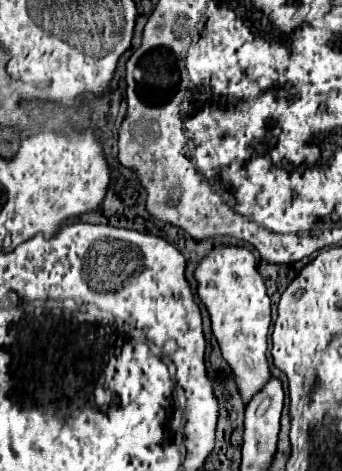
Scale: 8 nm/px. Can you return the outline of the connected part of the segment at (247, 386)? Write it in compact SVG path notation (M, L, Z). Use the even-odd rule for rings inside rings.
M222 245L198 265L196 279L198 295L210 313L212 333L220 345L222 357L232 369L244 405L248 405L248 401L260 393L270 379L266 361L270 299L266 295L266 285L256 271L256 259L248 249Z

